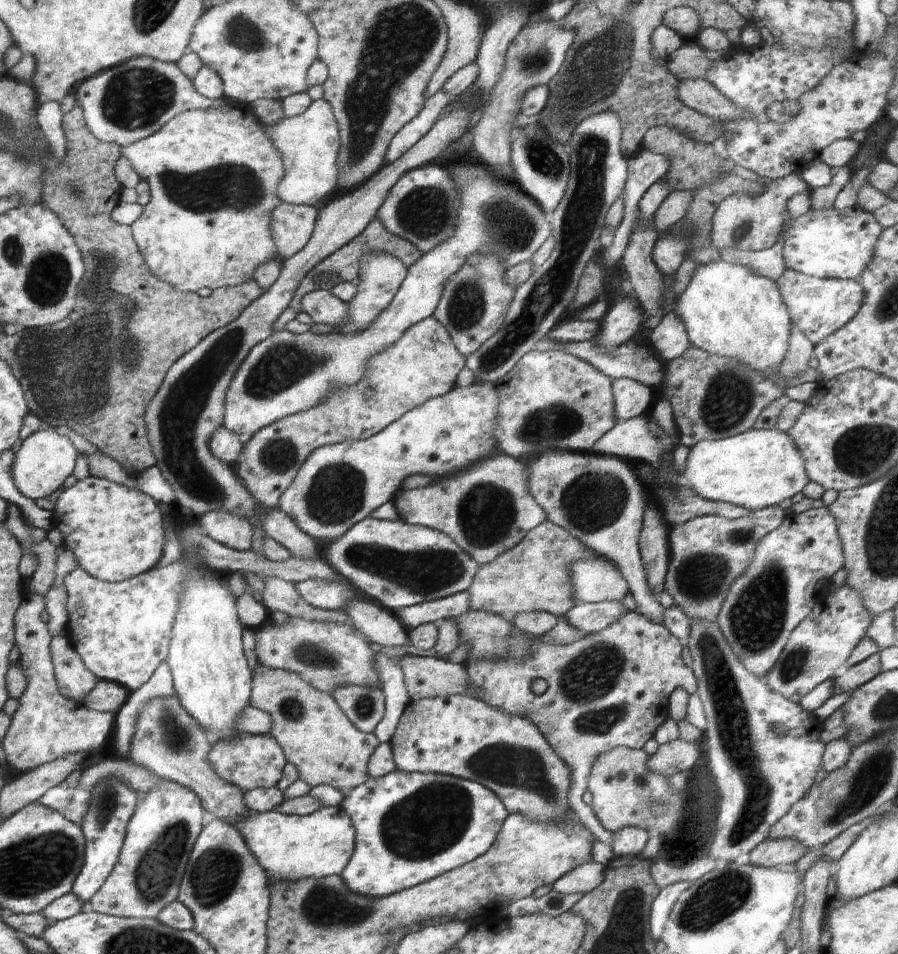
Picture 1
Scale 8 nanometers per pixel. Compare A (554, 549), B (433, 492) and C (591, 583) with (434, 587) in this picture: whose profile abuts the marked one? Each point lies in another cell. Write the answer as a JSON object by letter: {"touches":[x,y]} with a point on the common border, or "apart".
{"A":{"touches":[473,577]},"B":{"touches":[445,534]},"C":"apart"}

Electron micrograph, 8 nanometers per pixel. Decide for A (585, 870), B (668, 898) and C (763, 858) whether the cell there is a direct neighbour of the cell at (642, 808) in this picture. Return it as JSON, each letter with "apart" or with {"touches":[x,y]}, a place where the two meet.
{"A":"apart","B":"apart","C":"apart"}

